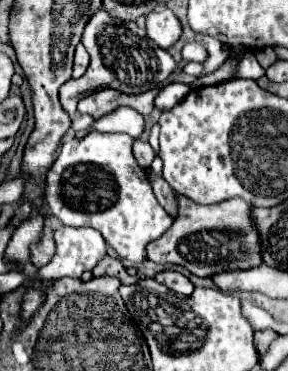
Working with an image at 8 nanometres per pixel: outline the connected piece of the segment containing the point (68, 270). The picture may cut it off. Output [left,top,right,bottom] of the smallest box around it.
[41,225,107,279]

